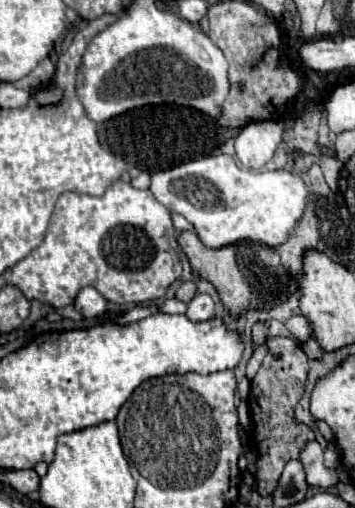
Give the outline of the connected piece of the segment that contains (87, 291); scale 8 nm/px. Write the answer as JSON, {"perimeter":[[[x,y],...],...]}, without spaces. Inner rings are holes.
{"perimeter":[[[84,286],[76,294],[74,306],[76,306],[76,312],[82,312],[84,318],[98,318],[98,316],[102,316],[106,312],[106,300],[92,286]]]}

